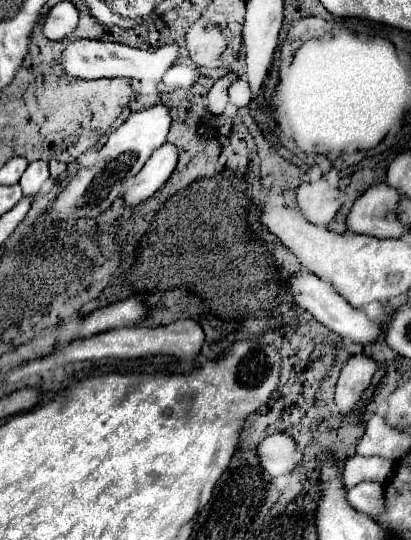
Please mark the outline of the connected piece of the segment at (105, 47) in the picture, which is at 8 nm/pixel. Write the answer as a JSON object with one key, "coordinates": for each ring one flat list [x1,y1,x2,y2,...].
{"coordinates":[[71,41,63,55,61,55,61,67,69,77,75,79,101,79,101,77,133,77,143,83,161,83,163,75,171,65,175,65,179,57,179,45,165,45,155,51,143,51,129,45,113,43,113,41]]}

